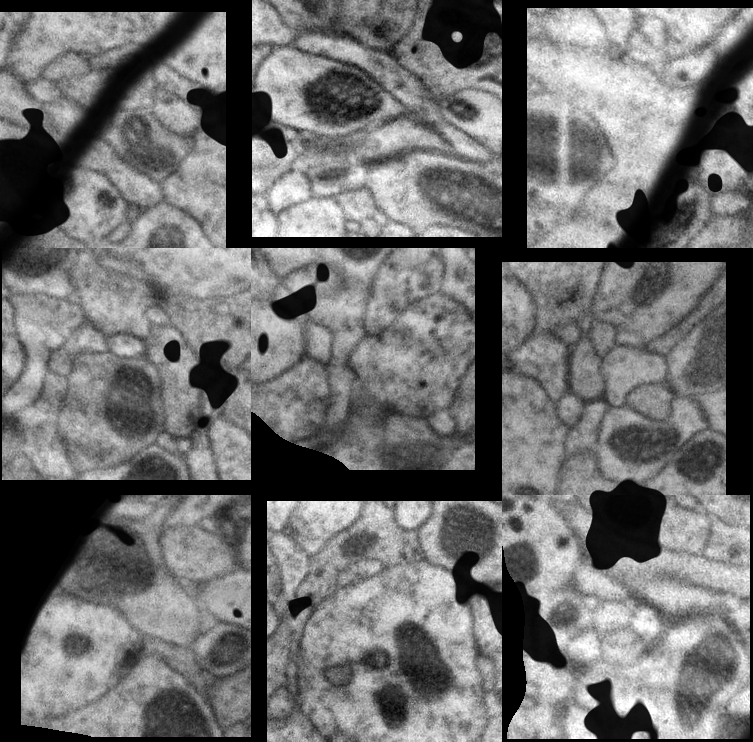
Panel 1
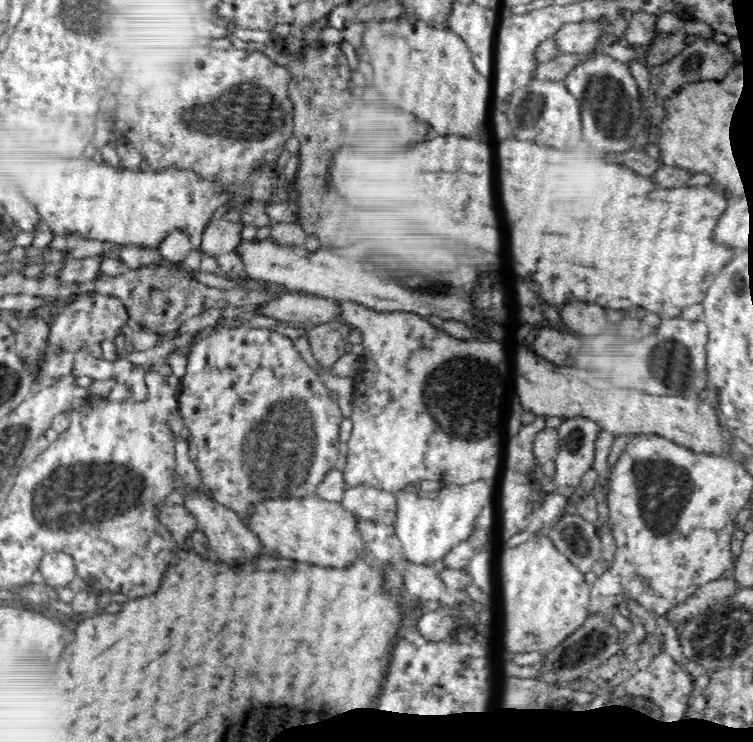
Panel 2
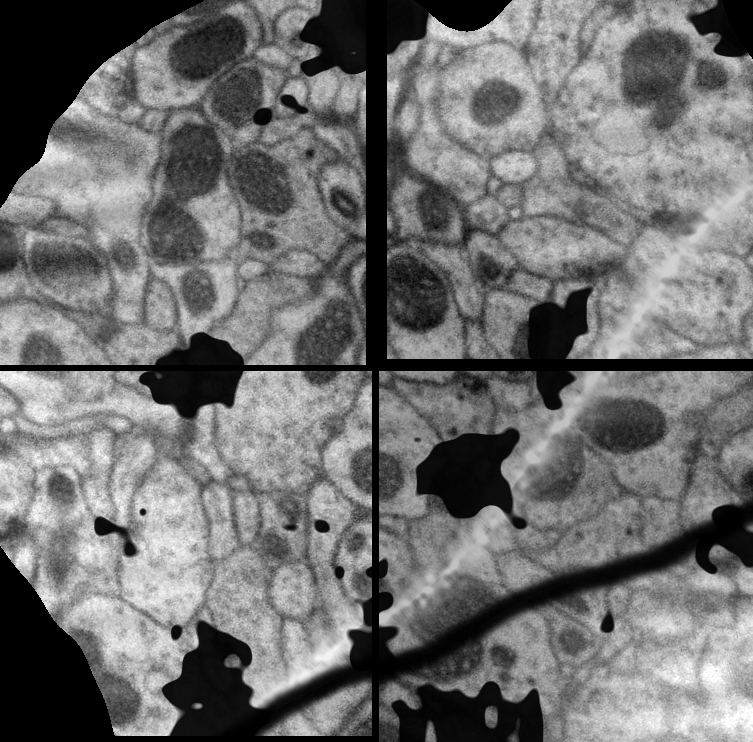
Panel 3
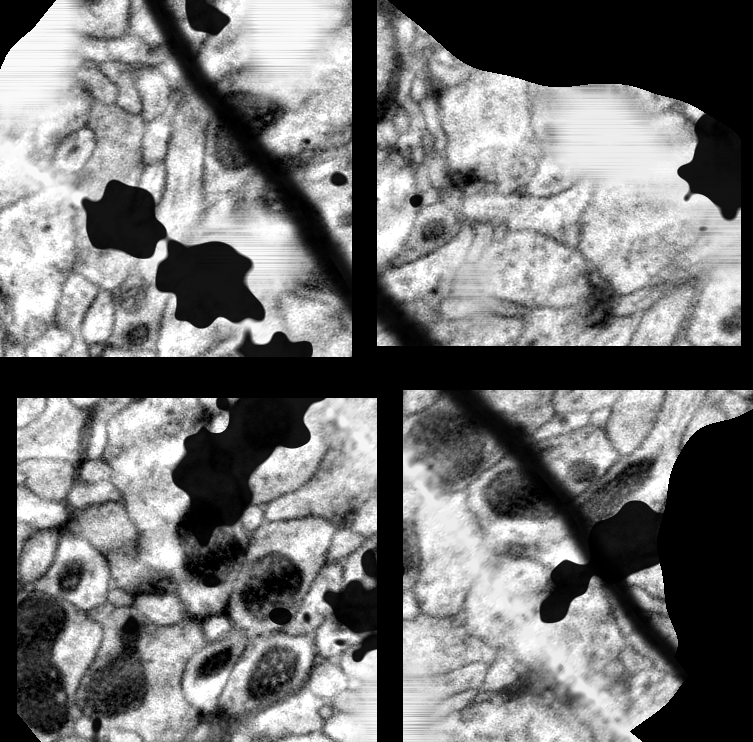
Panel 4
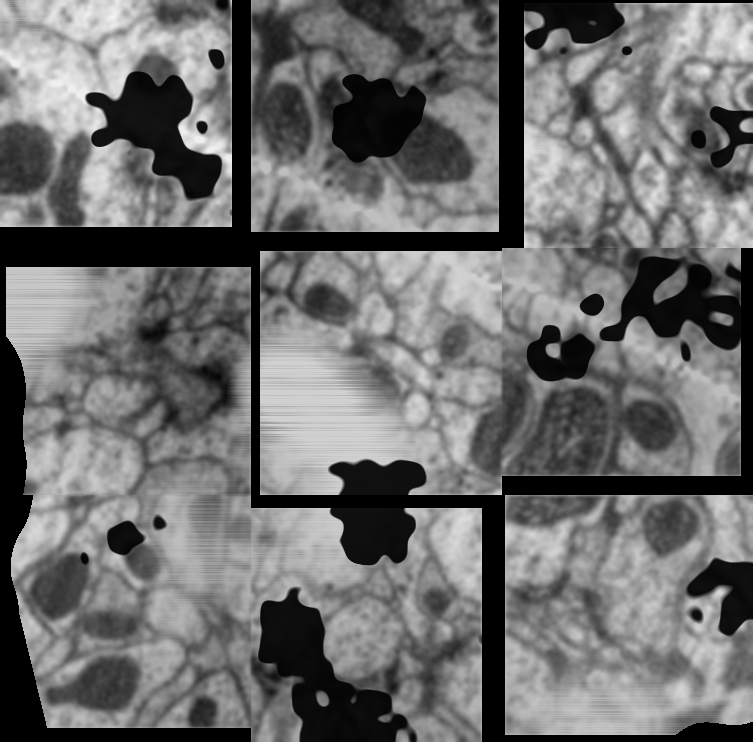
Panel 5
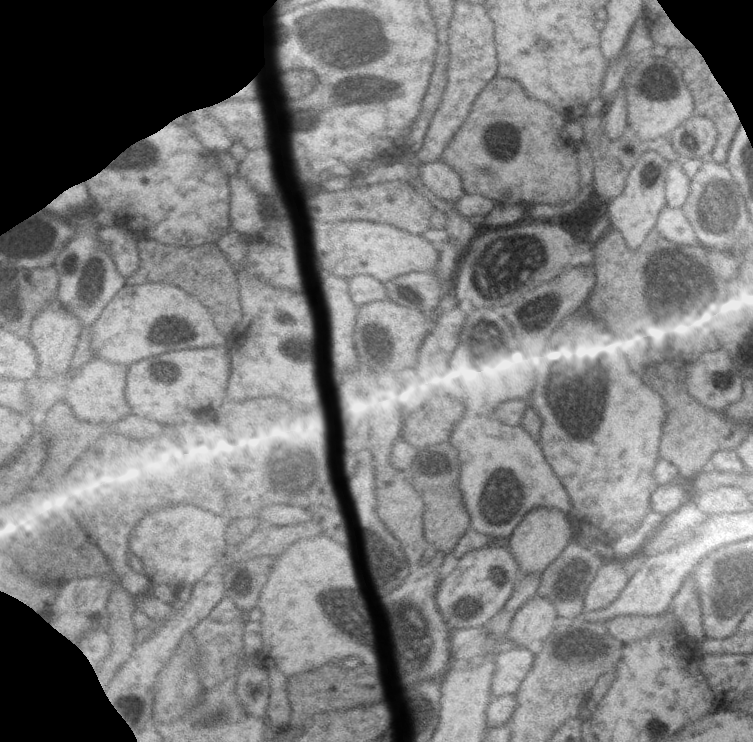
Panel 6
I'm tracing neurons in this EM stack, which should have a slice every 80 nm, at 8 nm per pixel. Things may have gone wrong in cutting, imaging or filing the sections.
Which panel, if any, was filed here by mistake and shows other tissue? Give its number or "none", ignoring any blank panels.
2

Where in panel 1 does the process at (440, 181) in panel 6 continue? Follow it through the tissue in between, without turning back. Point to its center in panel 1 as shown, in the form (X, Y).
(413, 507)

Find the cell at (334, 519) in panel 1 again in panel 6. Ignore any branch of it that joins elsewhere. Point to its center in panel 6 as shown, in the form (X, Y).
(346, 250)

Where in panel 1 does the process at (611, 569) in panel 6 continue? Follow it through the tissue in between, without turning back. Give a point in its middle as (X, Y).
(177, 116)

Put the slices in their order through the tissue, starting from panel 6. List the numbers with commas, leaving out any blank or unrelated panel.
6, 5, 4, 3, 1

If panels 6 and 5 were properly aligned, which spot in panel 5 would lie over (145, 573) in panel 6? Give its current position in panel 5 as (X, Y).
(381, 678)

